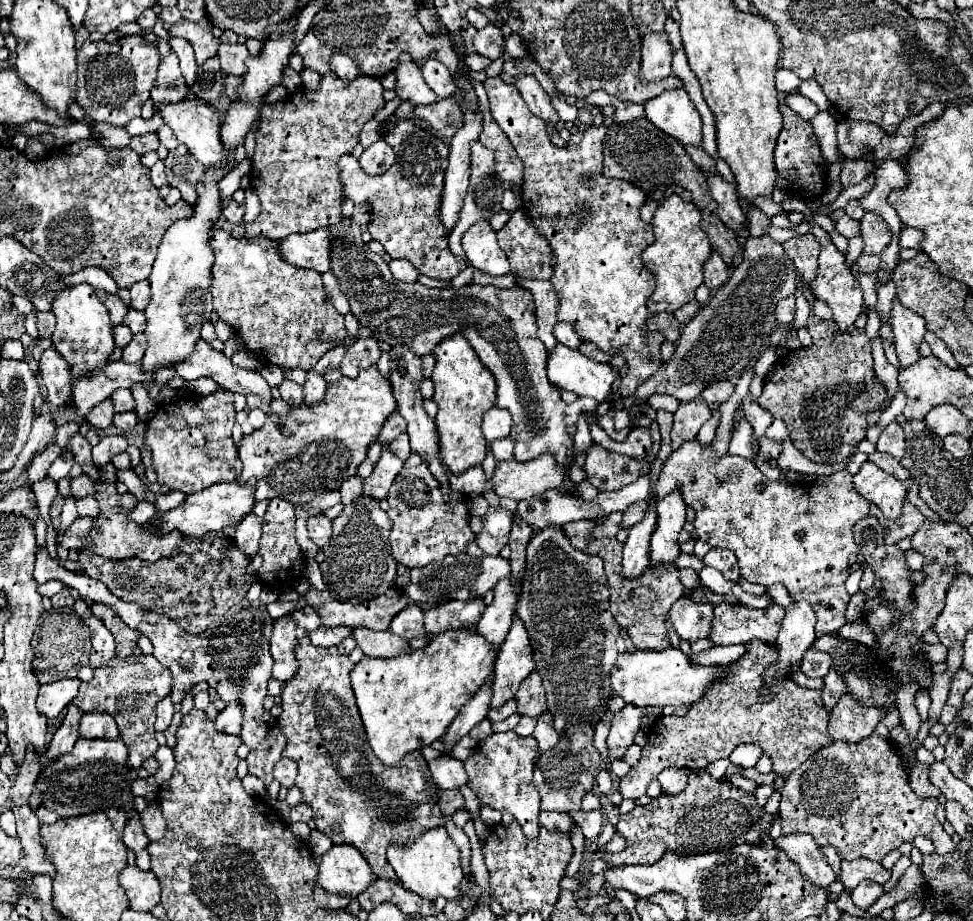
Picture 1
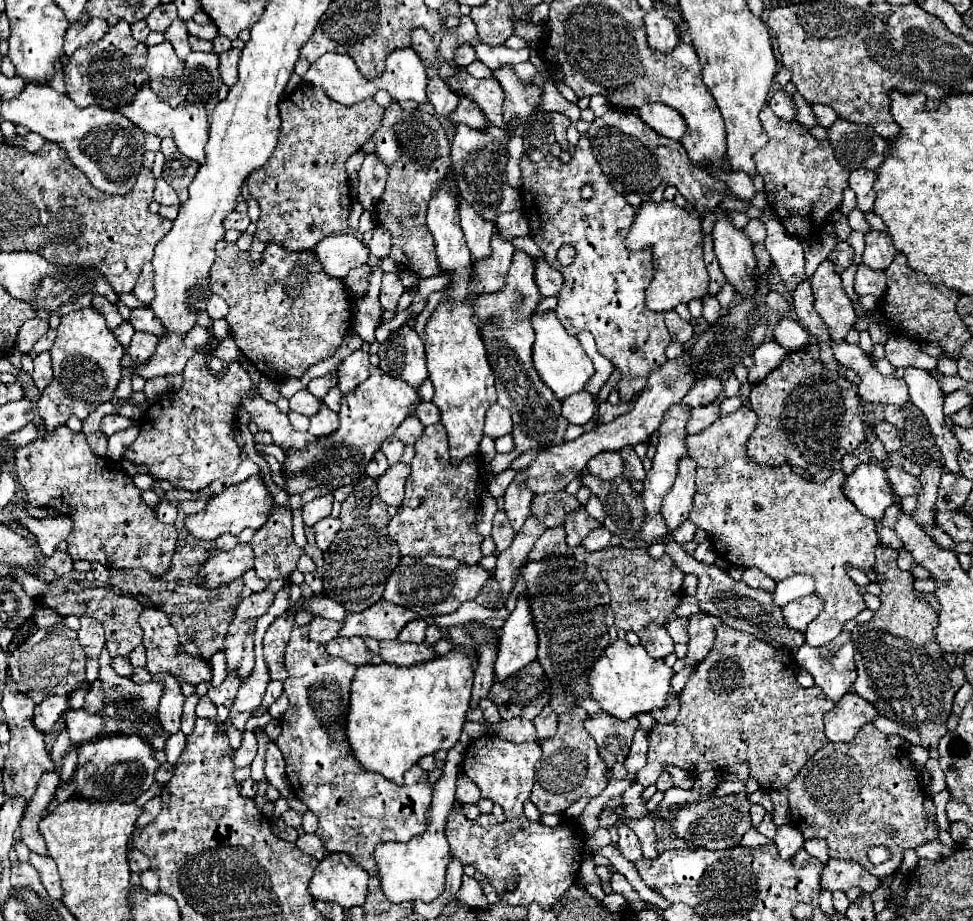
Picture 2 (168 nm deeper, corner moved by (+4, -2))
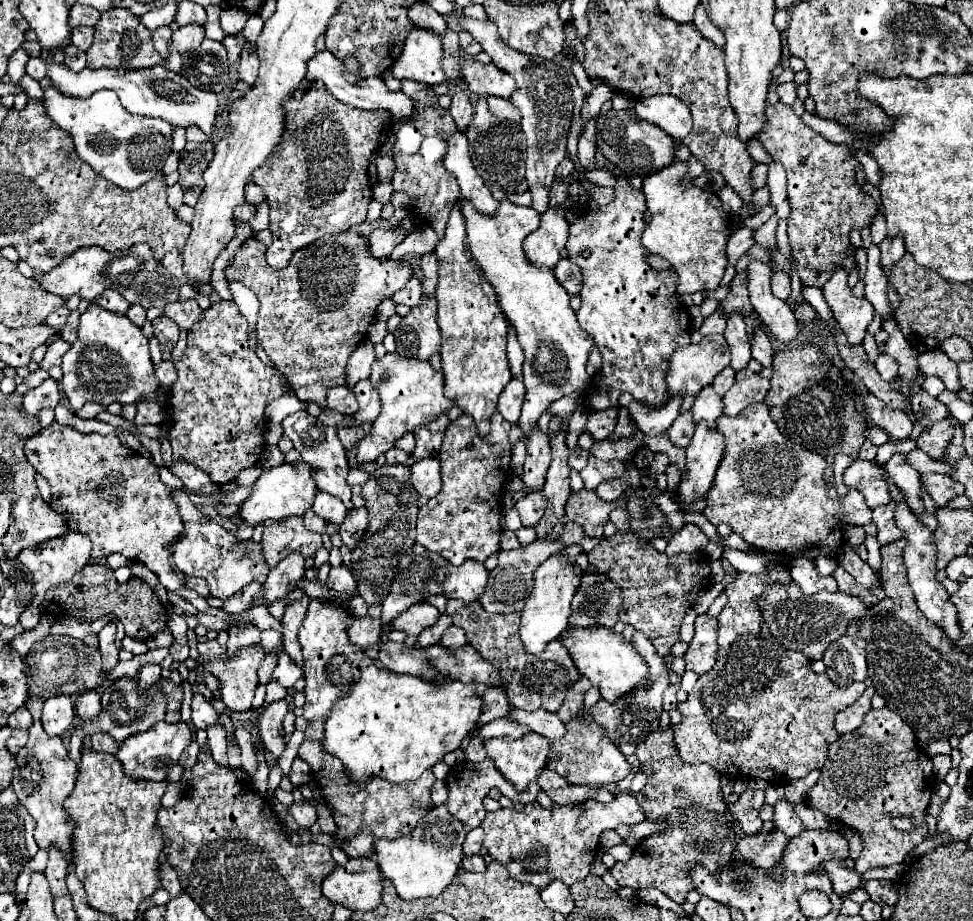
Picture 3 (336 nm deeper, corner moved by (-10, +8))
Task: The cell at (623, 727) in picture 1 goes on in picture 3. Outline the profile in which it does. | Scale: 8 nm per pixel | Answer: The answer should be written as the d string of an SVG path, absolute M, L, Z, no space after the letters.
M635 632L631 642L635 642L635 648L639 650L639 656L645 658L645 662L649 664L649 680L651 680L651 688L649 690L635 690L629 694L629 704L627 704L627 698L619 698L617 702L609 704L605 700L599 700L597 704L593 704L589 710L591 710L591 716L593 720L607 730L607 736L613 740L613 744L617 744L617 748L629 756L635 752L635 748L651 734L655 732L655 728L659 728L659 716L663 712L663 690L669 686L669 672L667 672L667 666L665 666L665 658L657 656L655 652L655 646L651 644L651 640L647 640L645 634L641 632Z

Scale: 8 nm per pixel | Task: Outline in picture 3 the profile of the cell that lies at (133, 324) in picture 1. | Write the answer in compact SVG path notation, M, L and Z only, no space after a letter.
M185 300L185 302L173 302L165 306L165 316L175 320L179 328L189 330L195 322L201 320L203 310L199 308L197 300Z

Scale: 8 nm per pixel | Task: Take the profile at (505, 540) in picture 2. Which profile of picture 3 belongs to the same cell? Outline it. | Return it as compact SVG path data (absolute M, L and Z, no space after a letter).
M531 492L515 502L515 508L521 514L523 526L535 526L541 520L547 504L543 504L543 492Z

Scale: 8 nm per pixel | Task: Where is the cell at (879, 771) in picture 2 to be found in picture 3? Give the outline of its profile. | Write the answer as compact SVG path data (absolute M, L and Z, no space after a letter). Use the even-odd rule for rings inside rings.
M881 708L867 712L855 732L839 736L839 740L829 746L819 782L807 792L805 804L861 834L863 850L855 862L855 870L865 874L869 868L903 862L905 856L929 836L923 818L935 784L931 758L921 752L913 730L907 728L897 712ZM895 816L913 818L913 830L897 830L891 824Z

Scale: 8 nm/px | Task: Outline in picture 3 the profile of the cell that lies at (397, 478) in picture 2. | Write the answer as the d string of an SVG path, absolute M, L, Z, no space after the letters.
M435 456L423 458L421 462L413 464L411 482L421 496L433 498L441 490L441 464Z

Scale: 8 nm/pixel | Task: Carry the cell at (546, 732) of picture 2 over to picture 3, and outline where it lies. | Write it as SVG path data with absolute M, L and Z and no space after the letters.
M581 678L579 682L575 682L571 688L569 688L569 692L567 692L567 696L565 696L565 700L563 700L563 706L559 708L559 712L557 712L557 716L567 724L569 720L573 720L575 716L579 716L579 712L583 710L583 696L585 696L585 692L591 688L591 682L587 680L587 678Z

